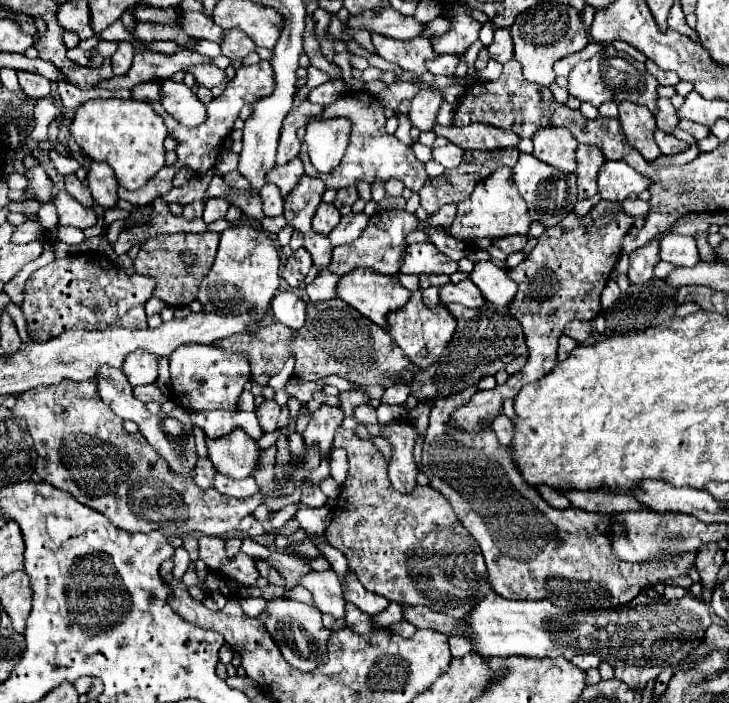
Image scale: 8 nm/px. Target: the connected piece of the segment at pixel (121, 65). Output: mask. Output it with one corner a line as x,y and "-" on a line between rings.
119,42
119,48
111,58
115,76
123,76
123,74
129,72
129,68
133,64
133,54
135,54
135,50
133,50
133,46
129,42

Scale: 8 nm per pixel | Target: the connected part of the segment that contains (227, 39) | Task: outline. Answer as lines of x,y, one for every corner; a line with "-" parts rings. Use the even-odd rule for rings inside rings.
225,30
221,38
221,54
229,60
241,60
247,54
255,52
257,46
251,38
243,36
241,30

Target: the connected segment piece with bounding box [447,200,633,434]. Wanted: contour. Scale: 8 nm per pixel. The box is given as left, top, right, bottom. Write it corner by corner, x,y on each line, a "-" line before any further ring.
601,200
583,218
569,214
559,224
545,228
537,238
533,252
519,266
507,270
509,278
519,284
519,292
509,304
509,310
521,322
527,336
527,364
521,372
513,374
507,384
487,392
475,392
467,404
459,406
451,414
447,426
459,428
467,434
483,432
487,424
493,424
501,414
507,398
515,398
525,384
535,382
553,370
557,364
557,340
567,322
593,320
599,314
599,292
609,282
621,254
621,240
631,228
633,218
621,210
621,204
611,204
607,200

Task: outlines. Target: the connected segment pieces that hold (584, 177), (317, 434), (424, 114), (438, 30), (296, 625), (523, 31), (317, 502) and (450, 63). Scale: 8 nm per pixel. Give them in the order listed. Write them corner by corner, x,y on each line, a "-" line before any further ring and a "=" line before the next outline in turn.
581,144
577,148
577,200
585,200
597,194
597,172
605,156
597,148
=
323,404
319,410
311,414
311,422
301,436
307,448
317,448
321,460
329,460
333,450
333,434
335,428
341,426
343,416
345,414
341,412
341,408
333,408
327,404
=
433,88
421,90
421,92
411,100
411,110
409,110
411,124
413,124
415,128
419,128
421,132
433,130
435,116
437,116
437,112
439,112
441,102
443,102
443,94
441,94
439,90
433,90
=
445,16
435,18
435,20
431,22
431,32
427,32
427,38
431,38
433,34
445,34
445,32
449,30
449,26
451,26
451,22
449,22
=
277,598
277,600
267,602
267,612
269,612
269,618
265,622
265,628
275,640
275,644
279,646
285,660
293,668
301,672
311,672
317,666
327,662
327,642
333,632
323,626
321,612
315,606
307,606
295,600
287,600
287,598
=
551,6
545,10
543,22
535,22
535,10
529,10
525,16
519,16
511,26
511,36
515,44
515,60
523,64
523,76
529,82
539,86
551,86
555,82
553,64
573,52
583,50
589,44
587,32
581,24
581,16
571,6
=
313,486
313,488
305,488
303,490
301,502
307,504
307,506
313,506
313,508
319,508
319,506
323,506
327,502
327,496
321,492
319,486
=
435,56
433,60
427,60
427,72
431,74
455,74
455,68
459,64
457,56

